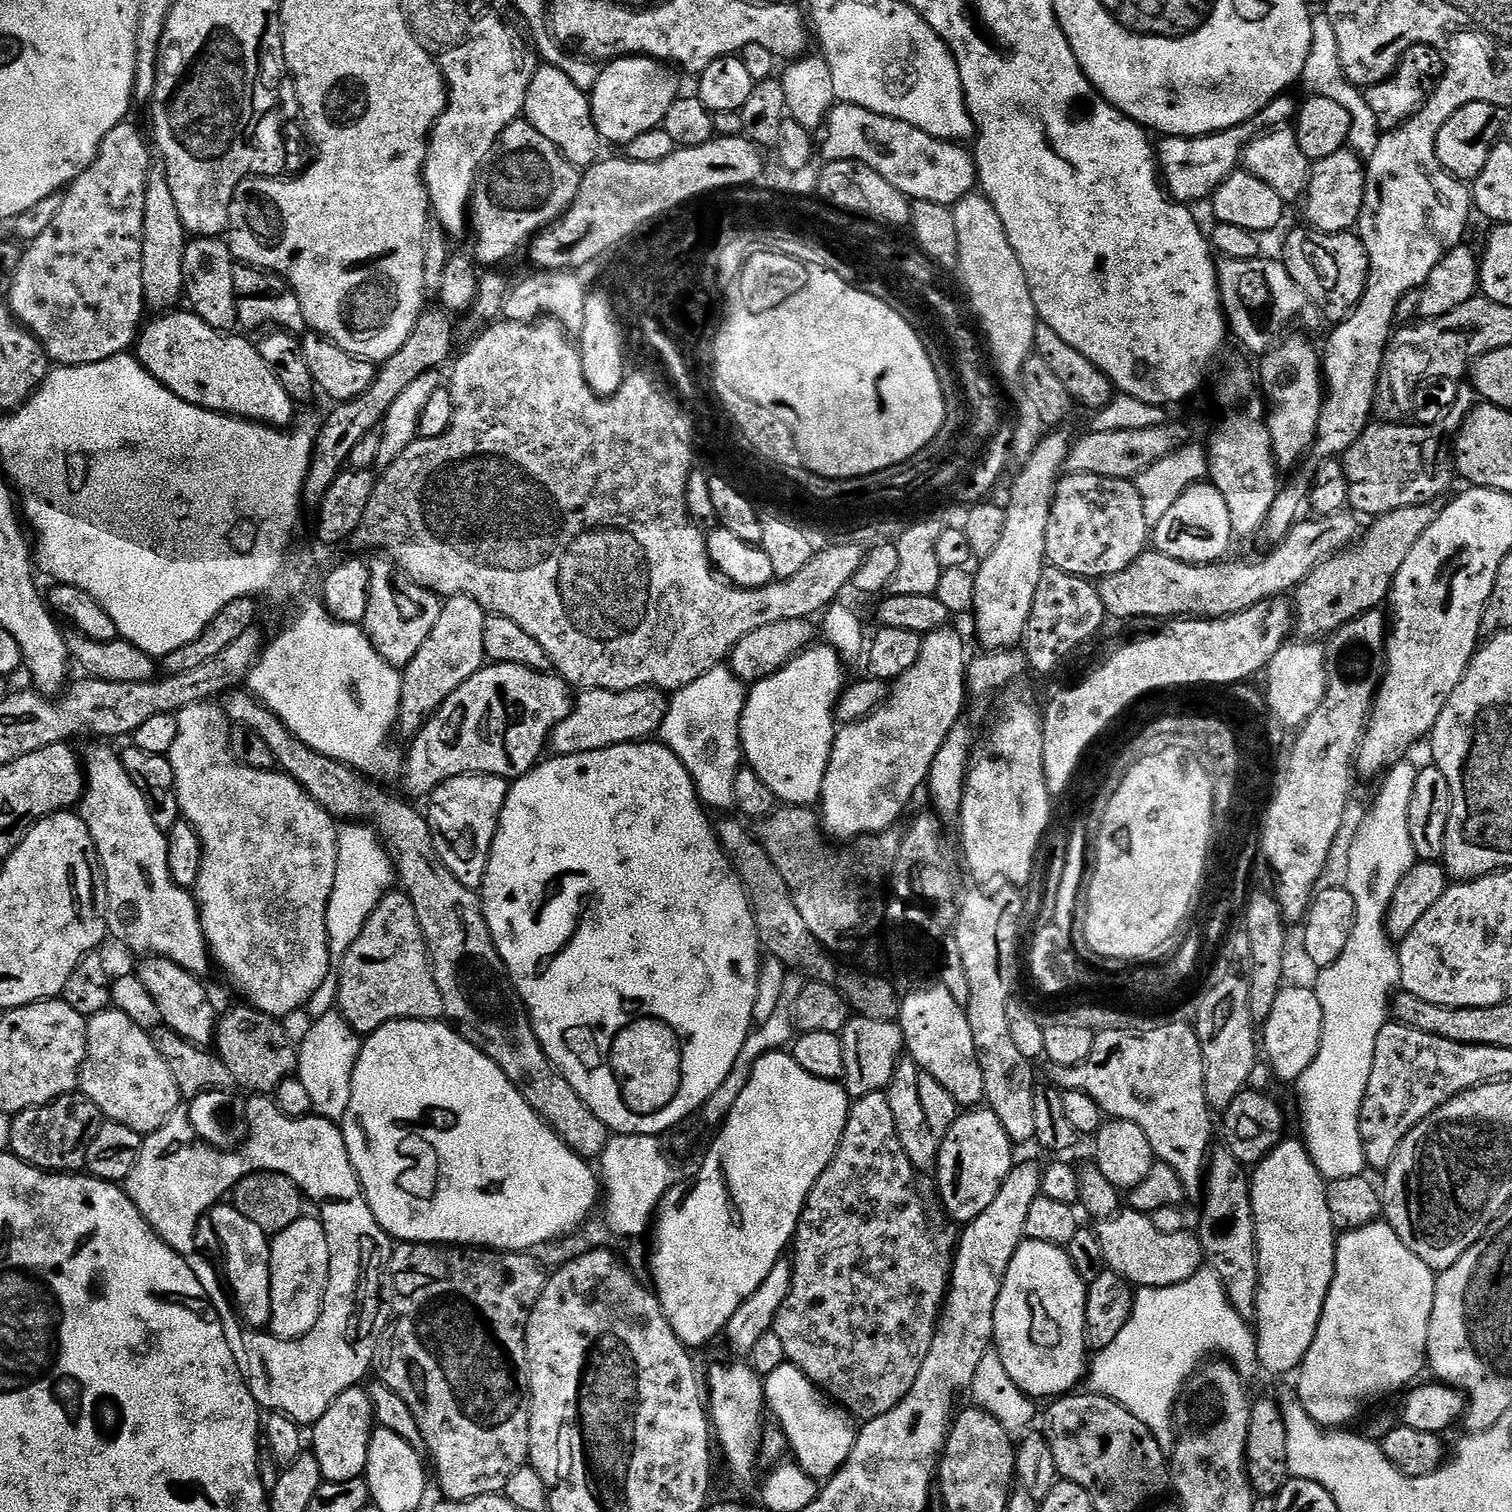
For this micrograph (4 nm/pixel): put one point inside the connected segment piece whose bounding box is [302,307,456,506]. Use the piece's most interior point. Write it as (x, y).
(431, 341)

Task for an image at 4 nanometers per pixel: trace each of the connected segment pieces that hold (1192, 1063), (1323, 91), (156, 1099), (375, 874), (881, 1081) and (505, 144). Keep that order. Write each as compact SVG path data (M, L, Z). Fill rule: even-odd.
M1164 1022L1151 1031L1143 1030L1106 1030L1096 1033L1094 1050L1078 1066L1051 1065L1048 1076L1055 1087L1069 1092L1078 1090L1090 1094L1094 1102L1103 1110L1105 1117L1129 1120L1146 1133L1157 1161L1174 1170L1184 1187L1185 1197L1199 1197L1202 1181L1206 1175L1206 1161L1210 1155L1208 1143L1212 1140L1212 1116L1204 1089L1204 1063L1202 1050L1196 1037L1196 1029L1191 1023L1178 1024Z
M1316 14L1312 18L1312 41L1310 42L1310 54L1306 58L1302 85L1308 96L1325 96L1334 98L1338 106L1343 106L1346 114L1350 114L1350 134L1348 144L1353 152L1362 158L1367 158L1374 154L1381 138L1378 118L1366 106L1366 98L1363 91L1357 85L1351 84L1342 70L1342 62L1338 58L1338 38L1334 35L1334 26L1330 26L1330 18L1327 14Z
M115 1010L99 1012L87 1017L87 1021L88 1045L84 1065L80 1068L79 1091L86 1098L90 1098L94 1106L98 1106L105 1121L130 1126L130 1130L141 1134L157 1132L172 1116L172 1113L181 1107L182 1097L174 1082L174 1074L170 1074L166 1062L162 1062L158 1050L154 1050L151 1035L142 1026L130 1022L126 1014Z
M362 822L343 823L337 829L337 840L340 843L340 862L334 878L334 890L330 894L330 902L326 910L326 934L328 935L328 953L330 954L328 966L332 970L326 974L326 982L322 982L322 986L318 986L318 990L314 990L314 994L308 1000L306 1012L309 1012L309 1017L312 1018L325 1016L327 1012L336 1008L336 994L340 981L340 973L336 969L339 969L340 963L344 961L344 956L350 950L350 946L354 946L358 934L362 934L362 930L368 921L368 915L379 906L382 897L394 884L392 857L389 856L387 848L382 846L381 841L374 838L369 825Z
M853 1015L839 1033L842 1042L842 1059L845 1063L842 1083L849 1097L859 1098L866 1094L884 1092L890 1078L894 1076L896 1063L906 1052L904 1032L899 1023L890 1020L874 1022L874 1018Z
M521 118L506 126L488 159L484 161L476 185L472 187L470 232L476 235L475 259L481 265L488 264L484 266L500 266L503 260L510 259L520 247L523 249L537 232L555 224L574 202L580 189L581 175L581 169L575 168L557 150L554 142L542 138L542 134L538 134L538 130L534 130L534 126L530 126L527 120Z

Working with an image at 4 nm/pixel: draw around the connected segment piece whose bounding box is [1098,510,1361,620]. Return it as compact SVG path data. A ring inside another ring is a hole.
M1348 510L1311 519L1293 524L1288 537L1279 541L1273 552L1257 560L1187 564L1161 552L1145 550L1124 570L1098 580L1104 611L1116 620L1140 620L1143 616L1220 620L1250 610L1250 606L1258 606L1258 602L1283 597L1298 587L1323 560L1345 551L1357 539L1356 531L1361 523Z

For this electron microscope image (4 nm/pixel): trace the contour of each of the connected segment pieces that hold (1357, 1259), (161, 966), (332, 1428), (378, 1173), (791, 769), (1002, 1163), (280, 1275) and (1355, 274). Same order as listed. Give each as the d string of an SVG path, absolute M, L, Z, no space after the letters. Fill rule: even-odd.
M1387 1222L1367 1224L1353 1232L1343 1233L1337 1239L1336 1269L1334 1270L1332 1285L1326 1294L1326 1302L1322 1306L1322 1314L1318 1322L1318 1330L1314 1334L1314 1342L1310 1342L1310 1350L1306 1354L1304 1363L1298 1369L1298 1377L1300 1376L1300 1393L1298 1393L1298 1399L1300 1405L1306 1410L1306 1414L1310 1414L1310 1418L1314 1418L1314 1422L1321 1424L1325 1430L1343 1429L1345 1426L1351 1425L1348 1424L1351 1420L1358 1419L1375 1400L1384 1400L1387 1396L1394 1395L1399 1388L1405 1387L1404 1389L1407 1389L1413 1382L1421 1379L1420 1371L1425 1371L1426 1357L1428 1354L1430 1314L1434 1314L1436 1277L1437 1273L1433 1272L1430 1266L1426 1266L1426 1262L1422 1262L1422 1258L1418 1258L1414 1254L1414 1250L1410 1250L1406 1246L1406 1242L1402 1242L1402 1238L1398 1238L1396 1231Z
M145 955L141 960L144 961L140 964L138 975L142 986L146 986L154 1002L158 1002L163 1027L174 1030L191 1044L211 1045L216 1034L218 1008L212 1005L212 1000L204 989L205 981L161 956Z
M363 1387L347 1388L322 1414L322 1418L310 1428L310 1451L318 1458L318 1466L322 1470L324 1479L327 1482L350 1482L361 1479L368 1471L368 1451L370 1450L370 1438L374 1431L374 1417L371 1399Z
M391 1020L366 1037L360 1045L360 1057L354 1066L354 1078L352 1079L352 1089L350 1090L350 1106L346 1110L342 1121L342 1131L344 1141L346 1142L346 1150L350 1154L350 1162L354 1166L357 1178L360 1179L360 1188L364 1192L364 1197L370 1206L370 1210L374 1214L374 1218L384 1227L384 1231L388 1233L389 1237L395 1238L400 1242L410 1244L443 1244L445 1246L475 1246L498 1252L527 1252L529 1250L536 1250L539 1244L548 1244L551 1240L558 1239L560 1235L570 1235L571 1232L591 1214L592 1207L594 1207L595 1204L597 1207L598 1201L602 1196L602 1185L601 1181L598 1179L597 1169L593 1167L593 1165L591 1168L591 1166L588 1165L591 1163L589 1163L585 1157L579 1156L573 1148L566 1146L566 1142L562 1137L530 1107L526 1102L526 1098L522 1098L520 1091L513 1086L510 1082L510 1078L506 1078L506 1074L502 1074L502 1070L494 1061L490 1058L486 1058L486 1054L482 1054L482 1050L478 1050L470 1042L466 1042L466 1038L462 1038L457 1034L456 1029L453 1028L451 1024L441 1022L440 1020Z
M816 642L780 667L777 672L747 689L740 719L742 756L747 767L752 768L754 774L758 774L758 778L762 778L766 786L770 786L777 801L785 805L812 806L820 799L832 744L836 741L838 731L836 705L840 702L840 693L844 691L846 683L844 668L845 661L841 660L829 644Z
M977 1106L971 1110L961 1111L954 1126L950 1126L950 1130L940 1140L940 1157L936 1160L934 1173L936 1188L940 1191L939 1203L953 1221L967 1222L978 1218L978 1214L986 1210L990 1202L994 1202L1002 1182L1012 1173L1014 1167L1012 1151L1014 1151L1013 1142L1006 1134L1006 1130L1002 1130L1002 1122L998 1122L998 1114L994 1114L991 1108Z
M303 1216L271 1239L269 1262L271 1333L280 1340L303 1337L317 1324L329 1278L329 1243L319 1217Z
M1307 226L1296 228L1284 244L1282 263L1286 270L1290 270L1294 282L1306 290L1312 303L1323 315L1325 312L1332 322L1339 321L1352 312L1366 290L1368 255L1366 246L1355 231L1330 234Z

